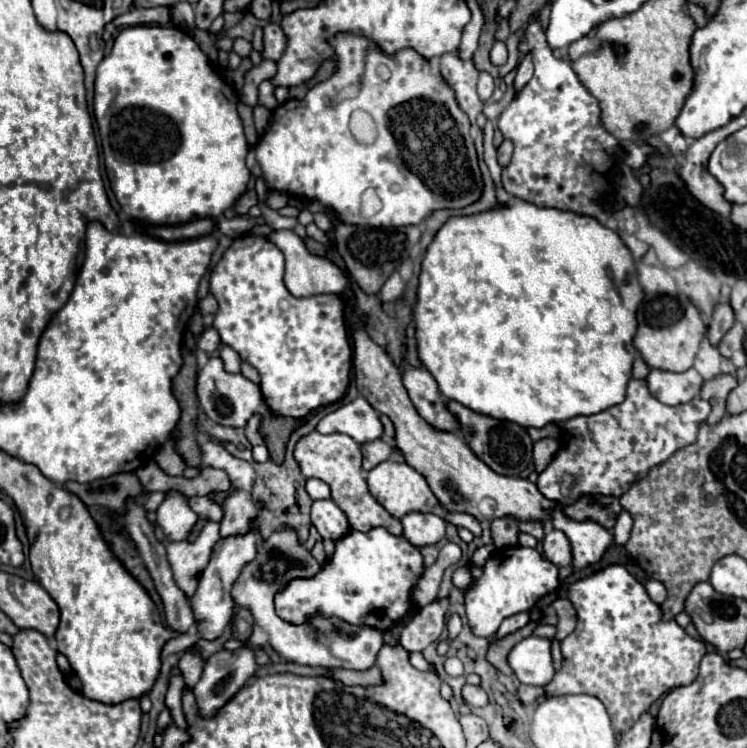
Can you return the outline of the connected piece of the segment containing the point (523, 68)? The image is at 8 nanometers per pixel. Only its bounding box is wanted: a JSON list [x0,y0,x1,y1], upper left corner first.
[514,56,532,92]

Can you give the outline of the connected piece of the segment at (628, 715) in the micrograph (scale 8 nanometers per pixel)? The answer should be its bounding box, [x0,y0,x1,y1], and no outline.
[532,564,706,732]

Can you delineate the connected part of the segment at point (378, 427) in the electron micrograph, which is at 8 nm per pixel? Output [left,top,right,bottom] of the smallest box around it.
[318,396,384,444]

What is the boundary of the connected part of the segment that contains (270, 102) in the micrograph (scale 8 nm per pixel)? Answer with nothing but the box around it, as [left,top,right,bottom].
[258,80,278,110]

